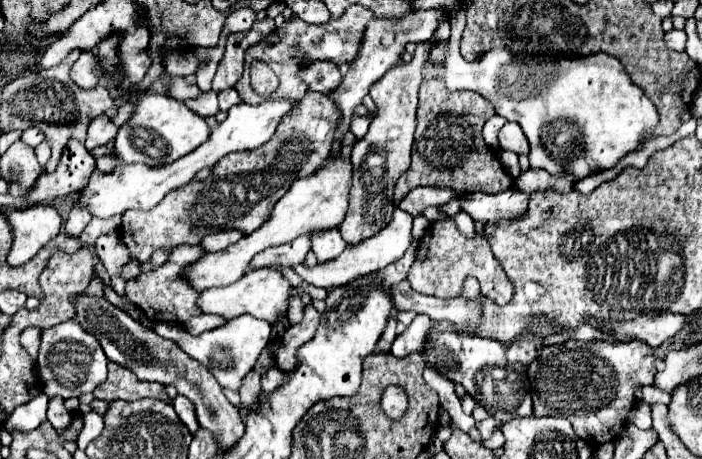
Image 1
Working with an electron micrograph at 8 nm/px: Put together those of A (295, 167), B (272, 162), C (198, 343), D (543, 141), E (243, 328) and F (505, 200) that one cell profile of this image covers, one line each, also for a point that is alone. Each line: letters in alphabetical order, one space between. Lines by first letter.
A B
C E
D
F

